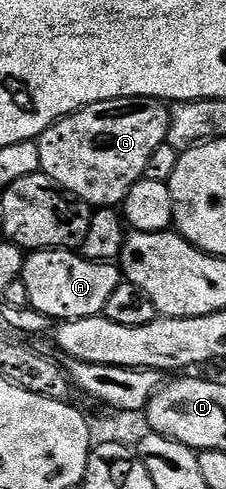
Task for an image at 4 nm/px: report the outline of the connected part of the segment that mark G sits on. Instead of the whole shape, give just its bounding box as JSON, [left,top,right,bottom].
[36,97,169,207]

